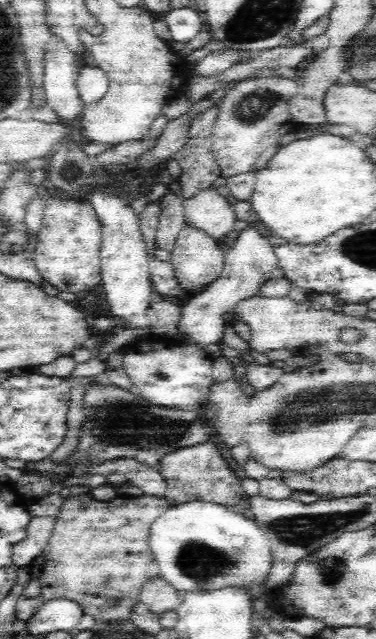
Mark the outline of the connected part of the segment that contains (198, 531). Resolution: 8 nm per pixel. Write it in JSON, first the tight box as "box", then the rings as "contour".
{"box":[150,501,272,599],"contour":[[[190,501],[170,507],[150,529],[150,551],[158,561],[160,577],[172,585],[178,595],[186,591],[216,589],[248,589],[254,599],[264,595],[264,585],[272,569],[272,549],[260,527],[228,511],[220,503]]]}

